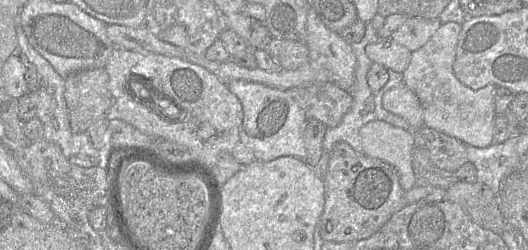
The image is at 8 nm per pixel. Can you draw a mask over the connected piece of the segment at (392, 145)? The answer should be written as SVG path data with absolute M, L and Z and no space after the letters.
M378 120L365 124L359 134L363 154L391 165L397 172L404 191L416 185L412 168L412 154L415 148L412 130Z

